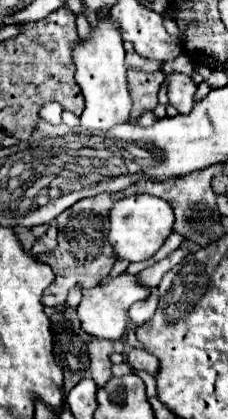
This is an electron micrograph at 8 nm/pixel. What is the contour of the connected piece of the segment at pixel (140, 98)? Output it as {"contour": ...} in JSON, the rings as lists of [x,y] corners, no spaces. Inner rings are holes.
{"contour":[[[128,70],[128,92],[132,96],[132,110],[130,110],[132,124],[136,124],[140,114],[156,108],[158,90],[162,82],[164,82],[164,72],[146,74],[140,70]]]}

